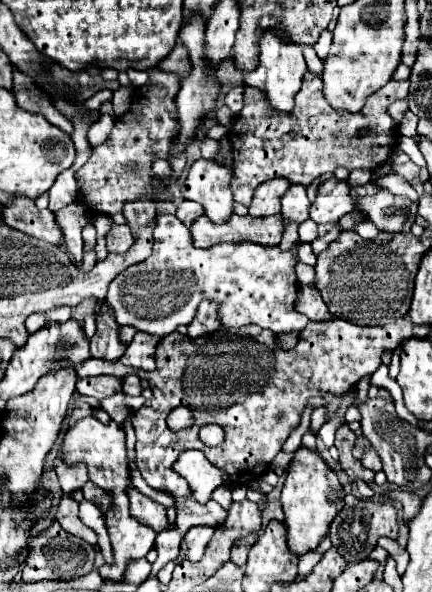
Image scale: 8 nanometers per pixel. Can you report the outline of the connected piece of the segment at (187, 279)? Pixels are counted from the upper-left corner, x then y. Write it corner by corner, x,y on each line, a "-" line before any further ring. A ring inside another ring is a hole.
161,214
155,222
153,230
153,252
147,260
123,270
119,274
107,292
107,302
111,302
111,308
115,310
115,318
119,318
119,324
135,326
137,330
155,334
155,336
167,336
177,326
189,324
197,312
197,306
203,300
215,300
219,304
219,320
223,326
229,328
241,328
247,324
257,324
261,328
267,328
275,334
279,332
299,332
309,322
307,316
299,314
295,310
295,296
297,296
297,276
295,276
295,264
297,264
297,252
301,242
293,244
291,250
281,250
279,246
259,246
255,242
221,242
211,248
195,248
191,242
189,228
179,222
177,216

